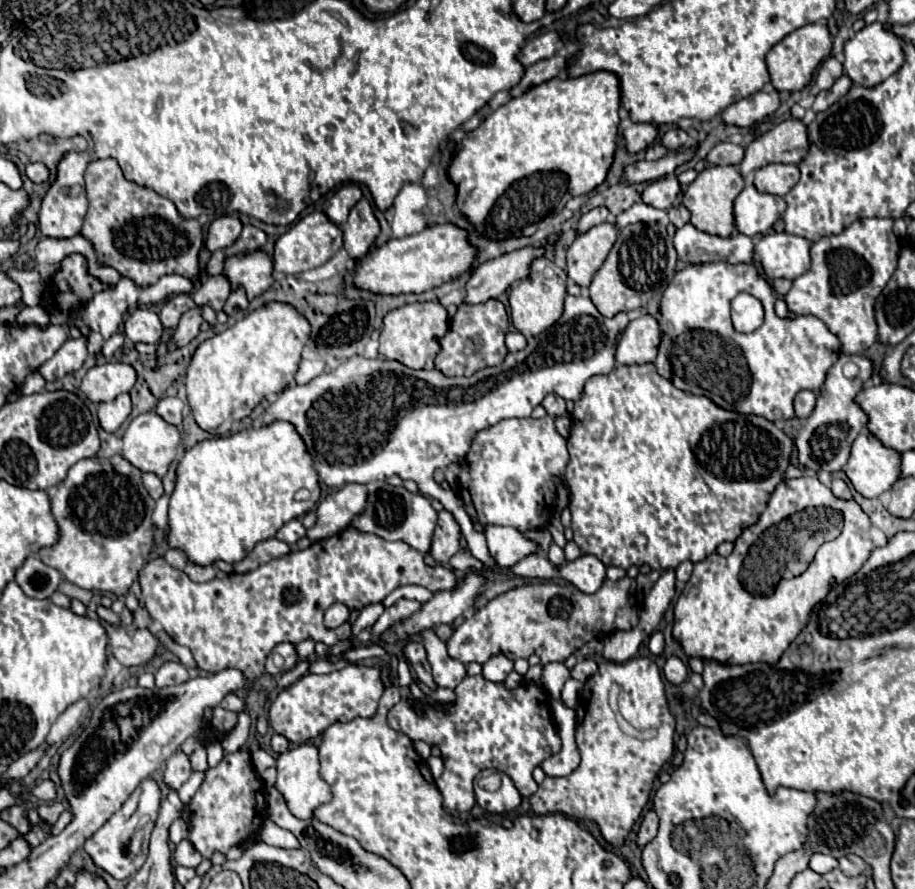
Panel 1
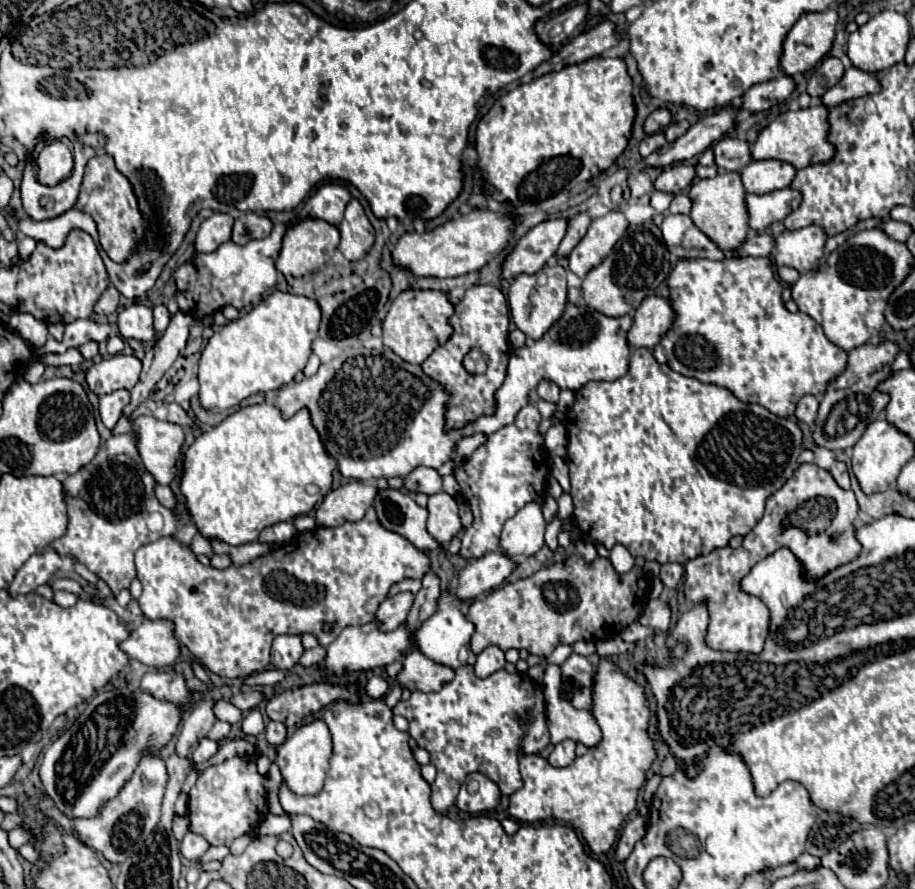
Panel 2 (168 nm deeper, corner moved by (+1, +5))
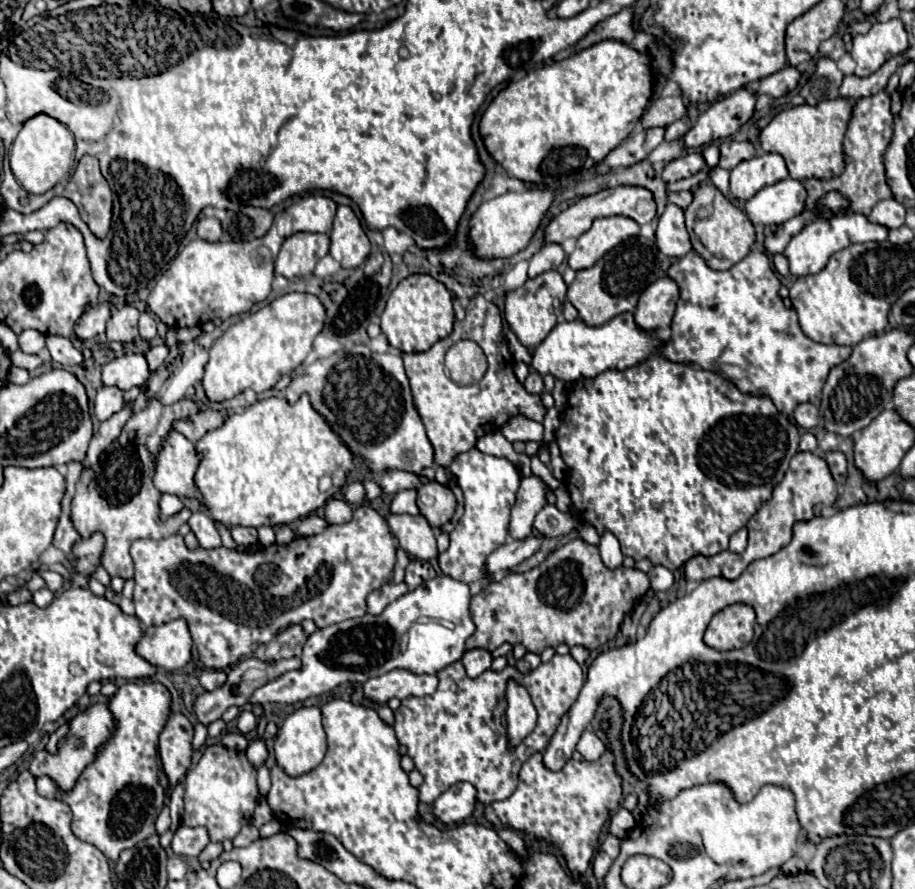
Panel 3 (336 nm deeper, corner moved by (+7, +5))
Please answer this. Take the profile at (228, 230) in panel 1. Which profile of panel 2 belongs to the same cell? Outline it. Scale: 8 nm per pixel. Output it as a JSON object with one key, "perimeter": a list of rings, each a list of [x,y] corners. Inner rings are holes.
{"perimeter":[[[214,213],[210,219],[204,219],[196,235],[196,251],[210,253],[218,245],[230,241],[230,229],[234,219],[226,213]]]}

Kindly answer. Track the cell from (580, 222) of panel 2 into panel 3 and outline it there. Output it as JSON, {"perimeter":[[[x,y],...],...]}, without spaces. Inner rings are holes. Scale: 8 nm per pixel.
{"perimeter":[[[548,243],[544,245],[538,253],[534,253],[534,257],[530,259],[530,269],[528,269],[528,277],[536,277],[544,271],[550,271],[550,269],[558,269],[560,263],[564,261],[566,253],[562,249],[562,245],[558,243]]]}

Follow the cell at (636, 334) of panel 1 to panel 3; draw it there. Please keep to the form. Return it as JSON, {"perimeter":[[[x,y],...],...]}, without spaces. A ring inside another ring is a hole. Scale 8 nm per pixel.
{"perimeter":[[[662,277],[654,281],[642,295],[634,313],[634,321],[642,331],[656,331],[658,327],[670,327],[676,301],[678,301],[678,285],[670,277]]]}

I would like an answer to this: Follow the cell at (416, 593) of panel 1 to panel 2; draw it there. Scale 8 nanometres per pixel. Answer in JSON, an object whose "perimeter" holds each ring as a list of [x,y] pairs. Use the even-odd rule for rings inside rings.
{"perimeter":[[[412,651],[404,655],[402,659],[402,669],[394,677],[394,681],[408,691],[438,691],[442,685],[450,683],[454,679],[454,671],[446,669],[444,665],[434,665],[434,661],[426,661],[422,653]]]}

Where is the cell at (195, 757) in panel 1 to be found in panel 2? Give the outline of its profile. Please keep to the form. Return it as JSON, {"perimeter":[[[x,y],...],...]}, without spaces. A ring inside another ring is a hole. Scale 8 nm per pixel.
{"perimeter":[[[202,739],[200,745],[196,747],[196,751],[192,753],[194,763],[200,763],[200,761],[210,759],[210,757],[216,753],[216,749],[218,749],[218,743],[216,743],[216,741],[212,741],[212,739]]]}

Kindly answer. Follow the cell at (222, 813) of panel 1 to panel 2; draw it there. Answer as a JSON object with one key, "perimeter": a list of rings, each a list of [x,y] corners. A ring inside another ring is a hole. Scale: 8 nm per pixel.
{"perimeter":[[[232,757],[220,765],[208,767],[190,789],[188,801],[190,831],[206,837],[210,845],[230,847],[230,843],[236,837],[254,833],[266,815],[268,805],[264,777],[256,771],[256,763],[252,759]]]}

